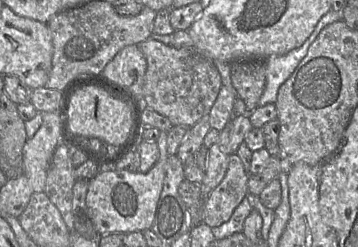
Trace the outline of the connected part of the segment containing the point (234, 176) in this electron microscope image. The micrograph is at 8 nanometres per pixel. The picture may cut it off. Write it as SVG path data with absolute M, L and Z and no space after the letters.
M231 154L224 178L205 200L203 223L213 228L231 218L234 210L249 193L249 175L238 154Z

